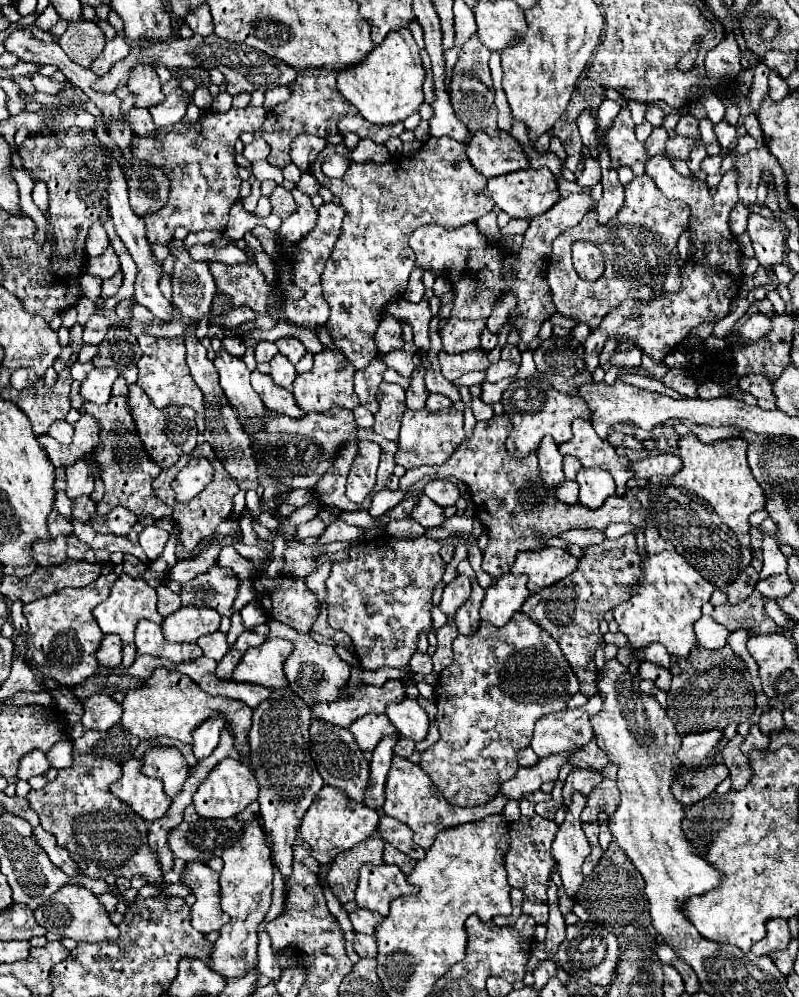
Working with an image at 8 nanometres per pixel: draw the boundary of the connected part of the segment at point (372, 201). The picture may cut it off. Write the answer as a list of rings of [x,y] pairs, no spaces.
[[[442,136],[430,138],[424,142],[422,150],[416,156],[394,156],[386,164],[374,162],[350,162],[350,168],[344,178],[334,180],[326,178],[320,170],[322,162],[314,162],[310,166],[310,174],[320,182],[320,186],[328,188],[334,196],[340,196],[342,208],[346,212],[340,238],[332,250],[332,256],[322,274],[322,290],[324,298],[330,304],[330,318],[328,318],[328,332],[336,344],[336,348],[358,368],[366,368],[370,360],[376,358],[374,352],[374,328],[384,316],[384,306],[394,298],[402,298],[408,276],[414,270],[414,252],[410,252],[408,238],[410,234],[422,224],[442,224],[446,228],[456,228],[468,222],[476,222],[484,214],[494,208],[494,200],[484,196],[486,178],[474,172],[470,160],[466,160],[466,146]]]

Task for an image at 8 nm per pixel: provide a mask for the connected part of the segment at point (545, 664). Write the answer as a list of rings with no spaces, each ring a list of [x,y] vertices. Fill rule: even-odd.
[[[516,612],[502,628],[494,628],[490,622],[482,620],[476,634],[460,634],[454,640],[454,662],[440,674],[436,684],[436,722],[440,740],[420,754],[418,766],[430,776],[452,806],[484,806],[498,794],[500,784],[516,776],[518,752],[530,746],[536,720],[564,710],[578,690],[580,682],[558,642],[524,612]]]

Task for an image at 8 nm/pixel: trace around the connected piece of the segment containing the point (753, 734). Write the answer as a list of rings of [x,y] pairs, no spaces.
[[[752,726],[750,728],[750,734],[744,738],[744,742],[742,742],[742,752],[752,752],[752,750],[766,750],[768,748],[768,742],[770,742],[770,738],[766,736],[766,734],[762,734],[760,732],[760,728],[758,726]]]

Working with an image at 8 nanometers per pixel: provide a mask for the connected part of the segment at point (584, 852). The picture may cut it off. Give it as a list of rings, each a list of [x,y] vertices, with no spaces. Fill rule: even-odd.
[[[574,792],[572,804],[566,810],[564,822],[558,826],[556,838],[552,842],[552,854],[556,860],[556,870],[560,872],[566,894],[576,894],[582,884],[582,864],[590,854],[590,844],[586,844],[586,836],[582,836],[580,814],[586,806],[586,798],[580,792]]]

